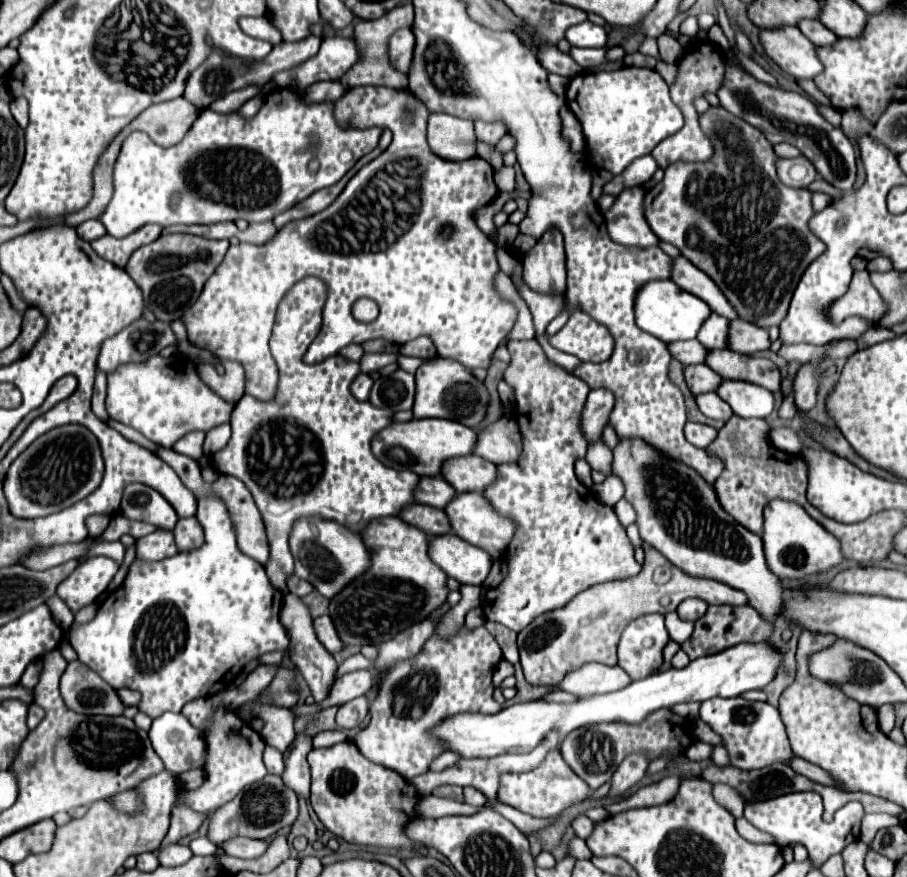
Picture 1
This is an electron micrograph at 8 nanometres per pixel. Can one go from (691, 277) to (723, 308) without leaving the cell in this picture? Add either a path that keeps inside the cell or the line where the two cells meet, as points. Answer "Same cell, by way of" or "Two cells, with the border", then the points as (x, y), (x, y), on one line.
Same cell, by way of (708, 289)

